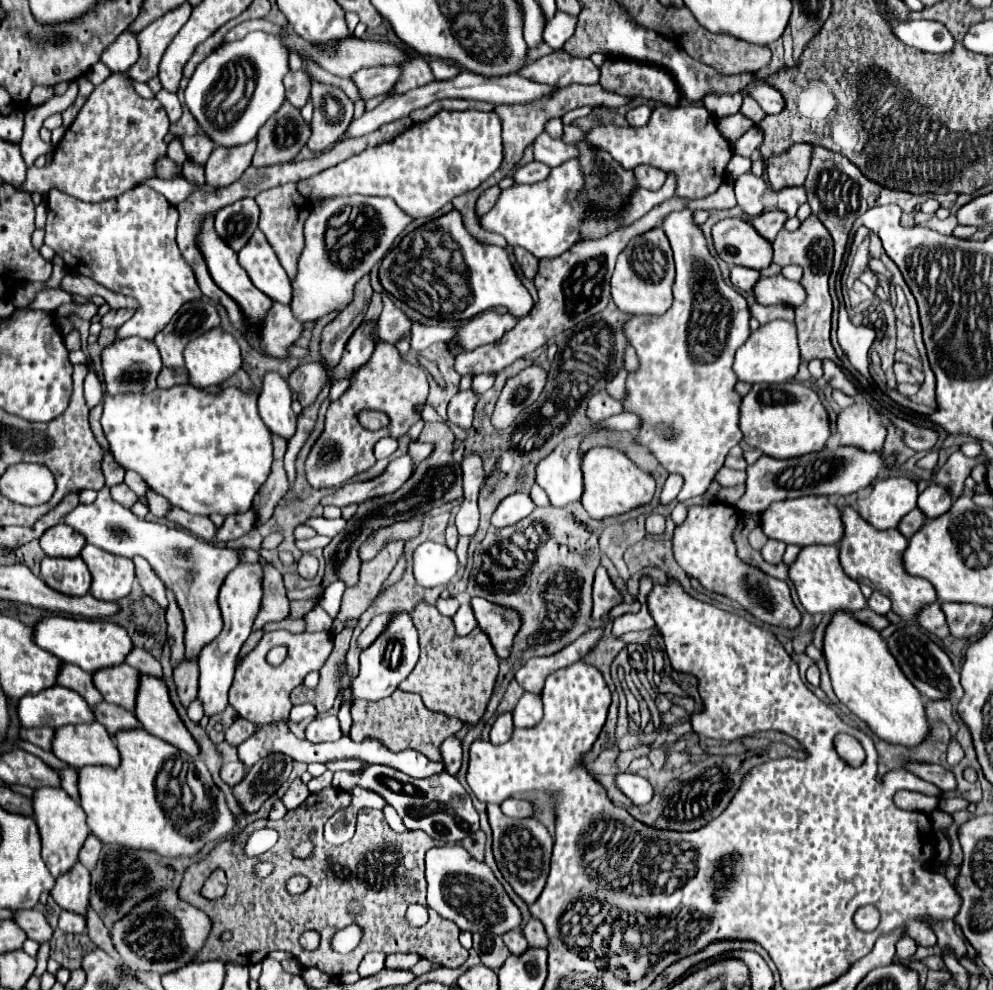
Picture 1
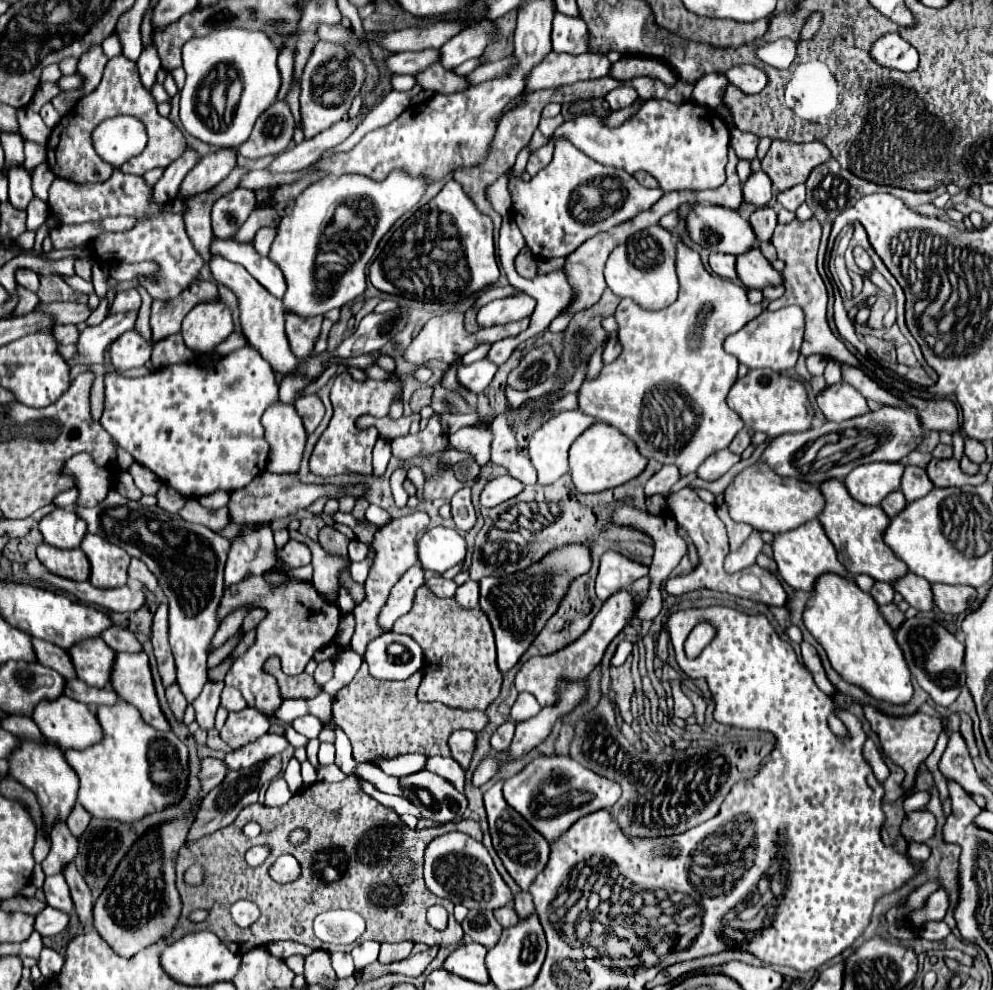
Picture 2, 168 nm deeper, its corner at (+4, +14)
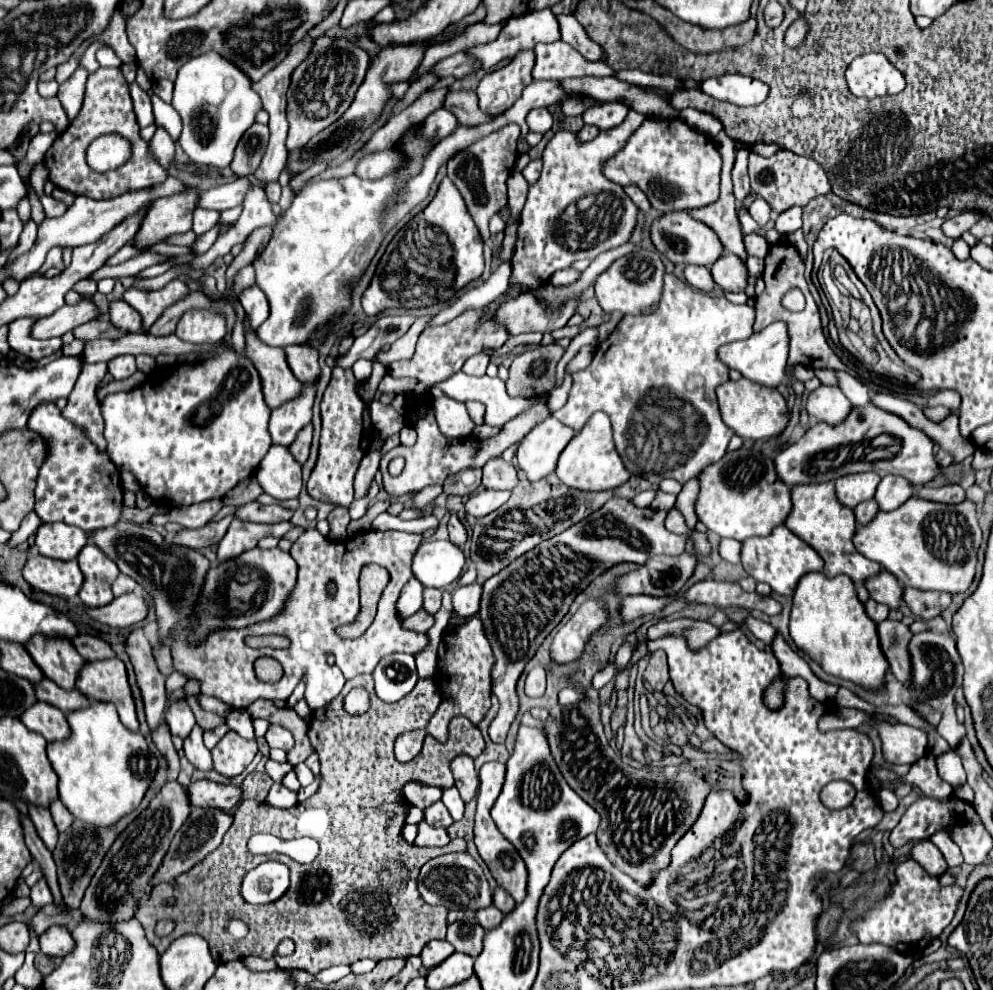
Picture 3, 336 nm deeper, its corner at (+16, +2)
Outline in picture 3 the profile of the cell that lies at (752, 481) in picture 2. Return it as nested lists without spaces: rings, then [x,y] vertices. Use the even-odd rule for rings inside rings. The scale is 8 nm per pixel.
[[[742,446],[736,452],[726,452],[720,462],[708,466],[708,470],[700,474],[700,494],[696,500],[696,514],[698,520],[704,522],[706,528],[716,532],[718,536],[734,538],[738,542],[744,542],[746,538],[752,536],[768,536],[776,526],[786,522],[790,510],[792,510],[790,488],[776,478],[772,458],[768,458],[758,450],[752,450],[750,446]]]

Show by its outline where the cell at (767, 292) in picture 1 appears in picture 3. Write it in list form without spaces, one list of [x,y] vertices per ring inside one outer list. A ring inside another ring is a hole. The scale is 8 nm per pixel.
[[[722,254],[710,268],[714,282],[724,292],[744,292],[748,286],[748,268],[744,260],[734,254]]]

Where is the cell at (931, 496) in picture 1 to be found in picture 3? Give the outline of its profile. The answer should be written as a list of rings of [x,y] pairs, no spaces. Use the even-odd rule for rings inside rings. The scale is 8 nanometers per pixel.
[[[888,474],[878,484],[874,500],[878,502],[880,510],[890,512],[890,510],[896,510],[898,506],[902,506],[912,496],[914,496],[914,488],[912,488],[912,484],[906,478]]]

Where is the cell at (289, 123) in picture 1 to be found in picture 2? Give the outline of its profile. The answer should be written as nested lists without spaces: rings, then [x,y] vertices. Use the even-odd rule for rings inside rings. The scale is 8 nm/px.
[[[274,102],[258,120],[256,120],[256,126],[250,134],[250,138],[238,148],[238,152],[244,156],[244,158],[250,158],[250,160],[256,160],[256,158],[262,158],[262,156],[268,156],[268,154],[280,154],[288,148],[288,144],[292,142],[292,134],[294,134],[294,118],[292,118],[292,112],[288,108],[286,102]]]

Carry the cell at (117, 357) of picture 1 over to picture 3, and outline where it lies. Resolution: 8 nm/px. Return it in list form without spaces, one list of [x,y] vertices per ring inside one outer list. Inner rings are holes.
[[[122,354],[116,356],[108,362],[108,372],[114,376],[114,380],[126,380],[136,372],[136,362],[132,354]]]

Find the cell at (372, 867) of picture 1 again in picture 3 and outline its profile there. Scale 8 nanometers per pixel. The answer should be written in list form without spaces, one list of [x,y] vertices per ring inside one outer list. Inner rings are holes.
[[[370,674],[350,678],[336,700],[312,714],[308,738],[322,764],[322,784],[318,792],[306,802],[286,810],[270,808],[256,800],[242,800],[234,810],[234,822],[222,844],[200,864],[176,878],[174,904],[166,904],[170,898],[170,884],[160,882],[152,888],[150,898],[140,906],[136,918],[158,954],[176,938],[198,934],[208,942],[216,962],[260,956],[274,958],[280,968],[302,968],[314,974],[322,968],[352,964],[360,958],[384,960],[418,956],[430,940],[444,940],[448,910],[444,906],[426,904],[416,890],[416,880],[420,866],[428,862],[428,858],[448,852],[466,852],[466,842],[456,838],[442,848],[406,844],[402,838],[406,810],[400,802],[400,788],[408,780],[420,780],[438,788],[452,786],[450,760],[462,752],[476,758],[484,750],[484,738],[468,718],[452,718],[444,744],[434,736],[426,736],[414,760],[398,762],[394,756],[396,736],[408,730],[426,728],[438,704],[440,694],[432,678],[418,680],[414,690],[394,704],[382,702],[376,696]],[[356,686],[370,692],[370,708],[364,714],[352,716],[344,710],[342,700]],[[258,832],[268,832],[282,840],[310,836],[318,840],[320,854],[312,864],[298,864],[284,854],[254,858],[254,854],[246,850],[246,842]],[[266,860],[276,860],[290,868],[290,888],[276,902],[250,904],[240,894],[242,878]],[[228,918],[240,918],[250,926],[244,940],[232,940],[226,934],[224,928]],[[160,920],[174,920],[174,932],[158,938],[154,928]],[[282,938],[292,938],[296,942],[294,954],[276,954],[276,946]],[[314,938],[328,938],[330,946],[316,950],[312,944]]]

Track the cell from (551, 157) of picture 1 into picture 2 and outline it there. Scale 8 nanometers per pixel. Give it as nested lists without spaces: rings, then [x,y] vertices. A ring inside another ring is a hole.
[[[648,100],[644,106],[638,110],[636,116],[632,116],[626,124],[620,128],[606,128],[602,116],[594,114],[580,114],[568,122],[564,122],[556,134],[554,140],[566,136],[576,148],[586,152],[590,158],[604,166],[614,166],[622,168],[628,174],[634,174],[638,170],[644,170],[652,174],[660,188],[664,192],[674,192],[674,190],[708,190],[708,188],[718,188],[724,184],[726,174],[726,162],[728,162],[728,144],[730,144],[730,130],[726,122],[720,116],[714,116],[714,110],[708,110],[696,102],[682,102],[682,104],[672,104],[664,100]]]

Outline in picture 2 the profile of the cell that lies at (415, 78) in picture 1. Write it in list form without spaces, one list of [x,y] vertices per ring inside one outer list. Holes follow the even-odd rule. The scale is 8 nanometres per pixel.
[[[432,64],[428,70],[416,74],[418,84],[424,86],[424,90],[434,90],[438,94],[454,94],[468,88],[468,80],[464,76],[458,76],[450,70],[444,70],[440,64]]]

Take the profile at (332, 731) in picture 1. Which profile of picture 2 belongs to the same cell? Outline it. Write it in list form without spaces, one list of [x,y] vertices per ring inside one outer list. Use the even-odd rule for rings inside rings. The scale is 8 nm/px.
[[[312,715],[296,718],[296,720],[292,722],[292,728],[294,728],[298,734],[306,736],[306,738],[318,738],[318,734],[320,734],[320,730],[322,730],[320,720]]]

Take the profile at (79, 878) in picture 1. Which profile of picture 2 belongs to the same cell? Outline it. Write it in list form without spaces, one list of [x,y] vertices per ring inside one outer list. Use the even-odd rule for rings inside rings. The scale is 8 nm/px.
[[[56,820],[52,824],[50,840],[52,840],[50,854],[42,862],[42,870],[44,870],[46,876],[60,874],[62,868],[64,868],[64,864],[68,864],[70,860],[74,860],[74,856],[78,852],[78,840],[76,840],[76,836],[72,836],[72,832],[68,830],[68,826],[66,826],[64,820]]]

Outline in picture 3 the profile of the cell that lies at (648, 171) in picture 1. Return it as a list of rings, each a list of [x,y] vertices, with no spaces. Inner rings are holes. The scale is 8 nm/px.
[[[630,184],[630,186],[624,186],[624,192],[632,198],[632,202],[640,208],[640,210],[648,210],[650,208],[650,202],[648,202],[648,198],[644,196],[644,192],[638,188],[638,186],[634,186],[634,184]]]

